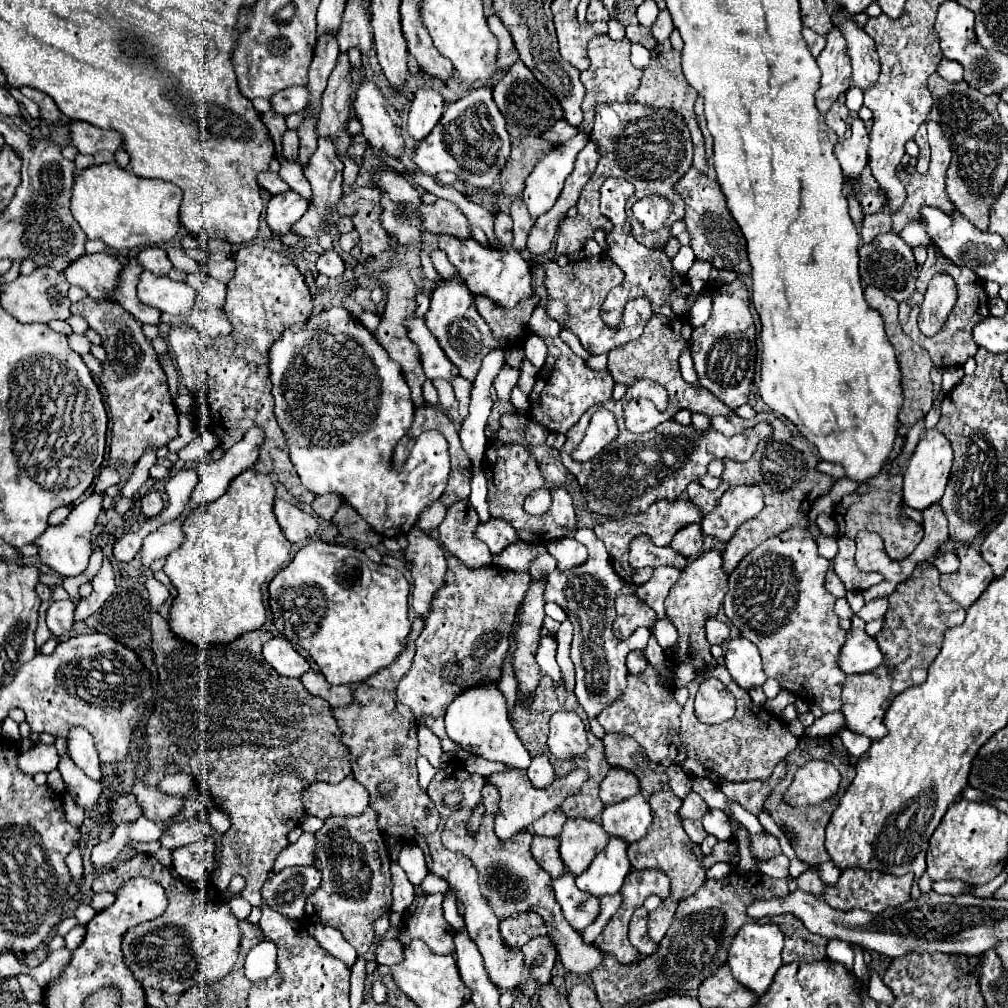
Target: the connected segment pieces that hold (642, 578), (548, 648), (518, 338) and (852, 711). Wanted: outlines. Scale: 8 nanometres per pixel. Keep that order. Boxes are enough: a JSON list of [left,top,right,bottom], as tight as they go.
[[594,500,702,586],[536,636,562,684],[474,296,538,346],[842,562,964,740]]

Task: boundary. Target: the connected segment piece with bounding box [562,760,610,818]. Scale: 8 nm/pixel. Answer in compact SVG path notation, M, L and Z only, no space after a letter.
M600 760L600 772L590 772L590 778L584 788L562 802L562 812L568 818L596 818L598 814L602 814L604 804L598 798L598 786L608 770L610 766L606 764L606 760Z

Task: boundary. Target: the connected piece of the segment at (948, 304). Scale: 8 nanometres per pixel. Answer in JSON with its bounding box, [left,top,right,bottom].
[918,274,956,336]

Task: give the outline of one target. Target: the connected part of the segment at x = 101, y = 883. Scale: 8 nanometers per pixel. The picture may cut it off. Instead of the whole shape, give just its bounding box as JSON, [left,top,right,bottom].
[92,854,240,996]

